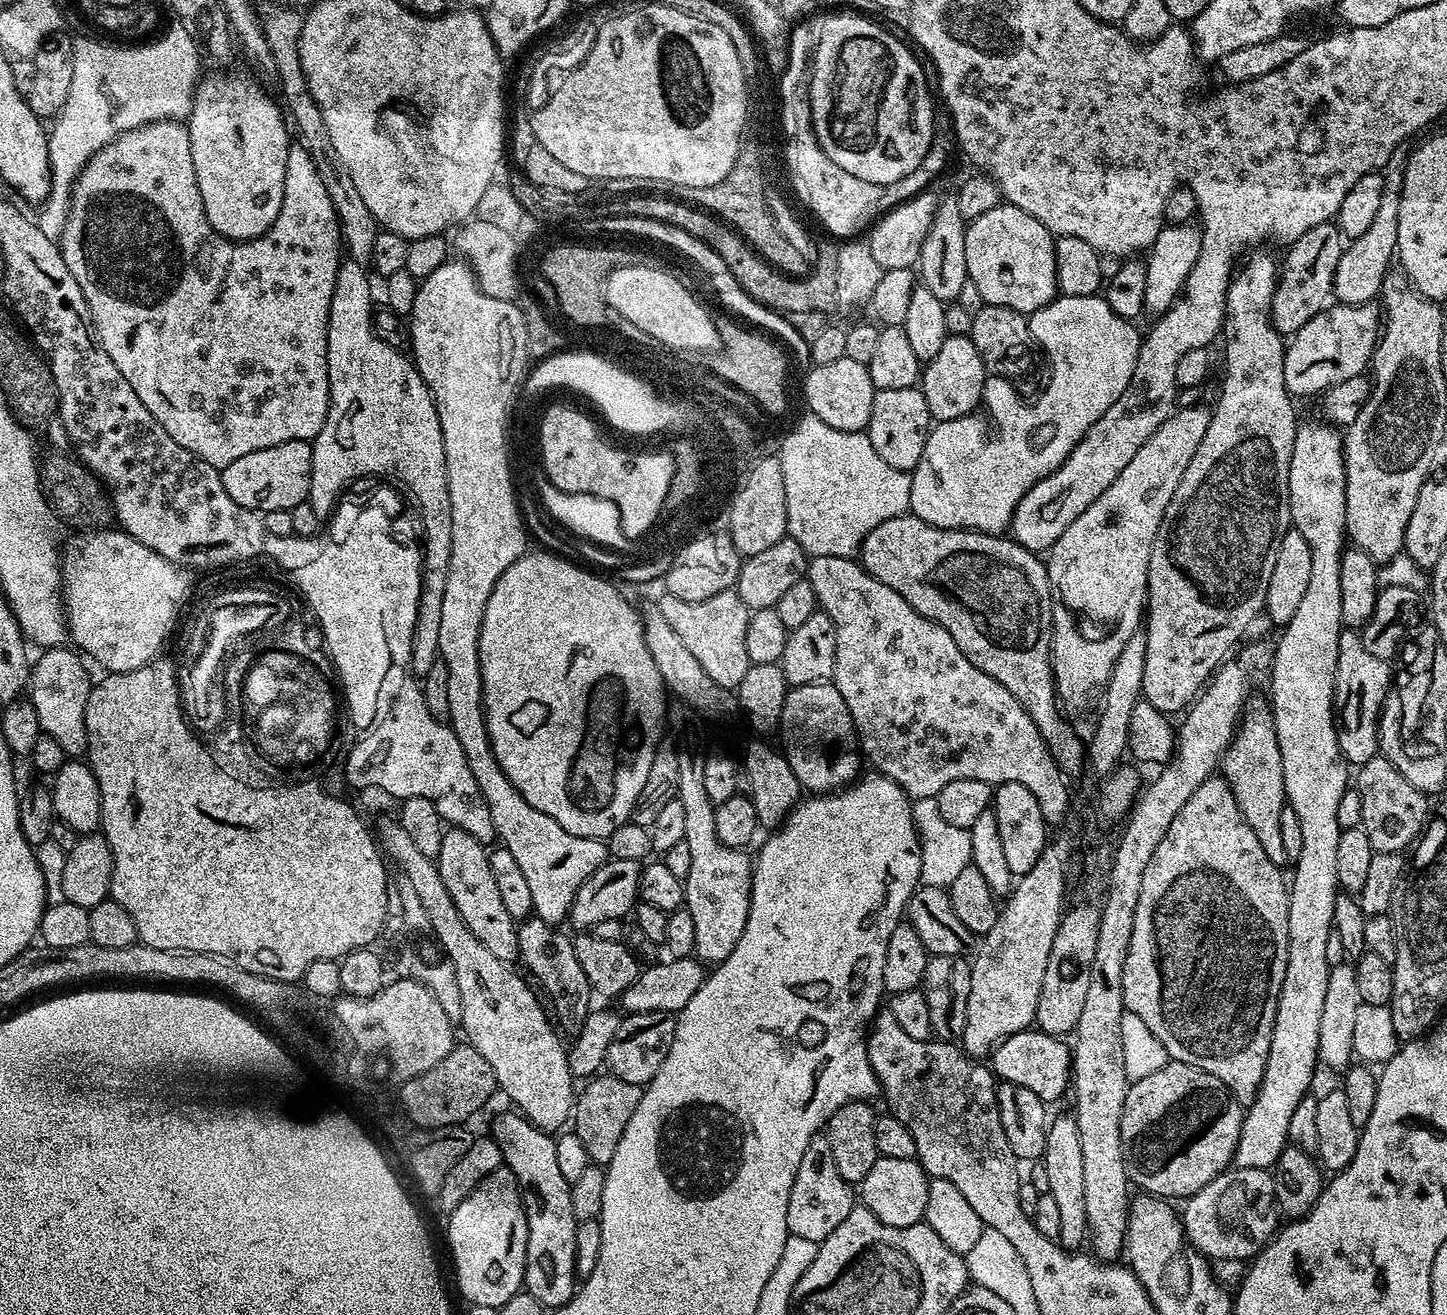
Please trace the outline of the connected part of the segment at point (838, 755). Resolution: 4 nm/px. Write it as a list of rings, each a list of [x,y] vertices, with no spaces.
[[[831,682],[789,687],[778,736],[784,739],[782,751],[790,762],[790,770],[794,770],[798,782],[809,793],[843,790],[861,775],[862,753],[856,727],[850,710],[846,710],[846,702],[842,702],[842,694]]]

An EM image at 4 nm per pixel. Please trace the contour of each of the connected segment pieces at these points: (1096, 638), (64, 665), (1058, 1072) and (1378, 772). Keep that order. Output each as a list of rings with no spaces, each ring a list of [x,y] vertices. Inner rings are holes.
[[[1196,404],[1193,408],[1183,408],[1173,412],[1169,420],[1162,422],[1162,426],[1158,426],[1158,430],[1154,434],[1150,434],[1150,438],[1146,438],[1146,442],[1142,442],[1142,450],[1138,450],[1138,454],[1134,454],[1134,458],[1130,458],[1130,462],[1122,470],[1122,474],[1118,474],[1118,478],[1114,478],[1114,482],[1110,482],[1110,486],[1106,486],[1106,490],[1102,490],[1100,497],[1086,510],[1082,510],[1082,514],[1078,514],[1078,518],[1074,518],[1074,522],[1070,522],[1070,526],[1066,526],[1064,533],[1053,542],[1047,553],[1048,577],[1052,587],[1052,672],[1056,675],[1056,695],[1065,709],[1091,706],[1092,699],[1095,696],[1097,699],[1107,685],[1114,662],[1118,662],[1122,648],[1126,646],[1126,642],[1130,642],[1130,634],[1134,634],[1141,627],[1148,598],[1150,554],[1156,541],[1156,535],[1162,526],[1166,506],[1170,506],[1170,498],[1174,498],[1174,490],[1178,490],[1178,482],[1182,482],[1182,474],[1186,474],[1186,466],[1190,466],[1190,458],[1194,458],[1194,450],[1198,450],[1198,446],[1206,434],[1206,426],[1210,426],[1212,421],[1211,407],[1203,408],[1202,405]]]
[[[68,646],[46,648],[39,654],[41,656],[37,660],[35,657],[32,664],[26,696],[38,714],[40,731],[54,742],[58,742],[58,746],[62,746],[65,757],[83,757],[88,750],[86,702],[94,687],[94,680],[88,677],[89,665],[82,659],[79,651]]]
[[[1019,1032],[992,1049],[990,1067],[1001,1081],[1026,1086],[1026,1090],[1034,1090],[1040,1100],[1060,1100],[1067,1088],[1069,1091],[1072,1078],[1072,1048],[1064,1045],[1064,1042],[1061,1037],[1052,1036],[1049,1032]]]
[[[1382,754],[1370,758],[1370,762],[1359,765],[1357,772],[1360,773],[1357,776],[1355,773],[1354,787],[1362,798],[1362,827],[1370,838],[1372,851],[1403,853],[1405,851],[1404,847],[1408,843],[1409,847],[1423,833],[1430,819],[1430,808],[1428,812],[1429,797],[1414,786],[1410,786],[1410,782],[1406,782],[1404,775],[1392,765],[1391,760],[1387,760]]]

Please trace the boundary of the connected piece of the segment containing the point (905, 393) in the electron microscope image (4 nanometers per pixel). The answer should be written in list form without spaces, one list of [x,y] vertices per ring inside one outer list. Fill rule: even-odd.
[[[919,387],[906,390],[878,390],[874,394],[874,406],[870,410],[870,422],[866,429],[870,446],[878,450],[889,466],[894,470],[911,473],[926,450],[926,438],[932,430],[934,421],[926,406],[926,398]]]

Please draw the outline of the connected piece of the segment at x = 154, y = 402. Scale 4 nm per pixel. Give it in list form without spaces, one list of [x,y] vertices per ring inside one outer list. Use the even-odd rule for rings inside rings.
[[[154,120],[149,124],[143,124],[134,130],[122,133],[121,136],[111,140],[105,148],[95,152],[86,162],[83,170],[73,180],[72,197],[68,207],[66,226],[62,230],[58,243],[62,258],[66,258],[66,266],[70,266],[70,274],[74,274],[74,282],[78,282],[78,286],[82,286],[82,294],[86,298],[86,306],[92,315],[93,333],[100,348],[106,350],[110,362],[114,362],[114,366],[118,366],[118,371],[122,373],[122,378],[126,378],[126,382],[130,382],[130,387],[134,389],[134,394],[138,394],[138,398],[142,398],[142,406],[146,406],[146,410],[150,410],[150,414],[154,414],[154,418],[162,426],[162,430],[166,430],[166,434],[170,434],[170,438],[174,438],[174,442],[178,442],[178,446],[182,446],[182,450],[202,458],[202,462],[210,462],[210,466],[223,470],[226,466],[230,466],[230,462],[242,458],[242,454],[254,454],[254,450],[278,446],[282,442],[290,442],[291,440],[306,440],[311,442],[316,439],[316,435],[322,430],[322,426],[326,422],[328,407],[330,406],[330,386],[328,385],[328,374],[326,371],[326,317],[328,314],[328,301],[326,299],[326,280],[324,284],[324,247],[328,244],[328,235],[331,232],[333,235],[335,214],[334,202],[330,202],[330,194],[326,194],[326,186],[322,186],[322,178],[318,174],[318,166],[314,166],[314,158],[310,158],[310,154],[304,149],[303,143],[296,142],[289,147],[288,157],[286,158],[286,182],[284,183],[282,210],[278,210],[278,218],[274,218],[270,228],[258,238],[239,242],[227,240],[225,236],[214,231],[206,218],[206,210],[202,206],[202,194],[198,194],[198,178],[194,178],[194,154],[190,154],[190,134],[187,127],[178,120]]]

